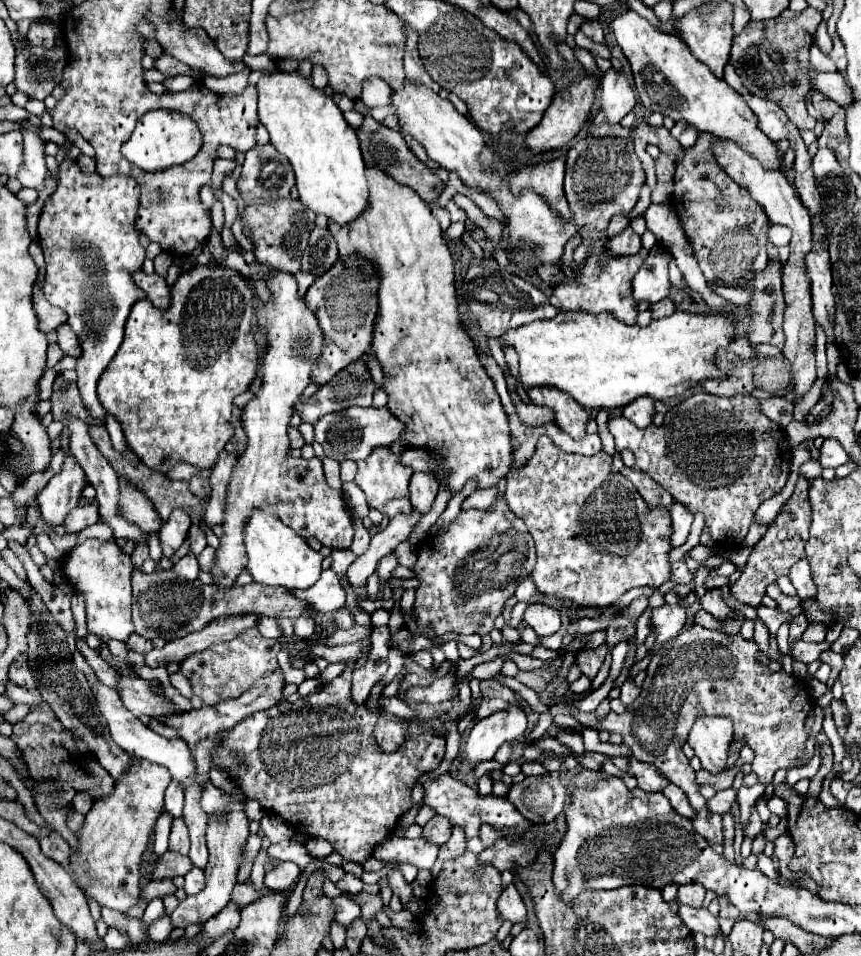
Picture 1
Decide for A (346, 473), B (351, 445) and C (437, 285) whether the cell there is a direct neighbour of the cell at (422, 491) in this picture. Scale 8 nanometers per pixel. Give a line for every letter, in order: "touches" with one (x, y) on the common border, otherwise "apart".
A: apart
B: apart
C: touches (436, 478)

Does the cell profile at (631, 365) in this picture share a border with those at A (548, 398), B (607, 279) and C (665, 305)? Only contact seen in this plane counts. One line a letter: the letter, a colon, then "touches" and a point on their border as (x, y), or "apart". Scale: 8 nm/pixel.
A: touches (565, 393)
B: touches (601, 313)
C: touches (664, 316)

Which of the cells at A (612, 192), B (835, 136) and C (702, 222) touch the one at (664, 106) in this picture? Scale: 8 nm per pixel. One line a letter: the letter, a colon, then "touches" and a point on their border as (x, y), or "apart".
A: apart
B: apart
C: touches (707, 132)

